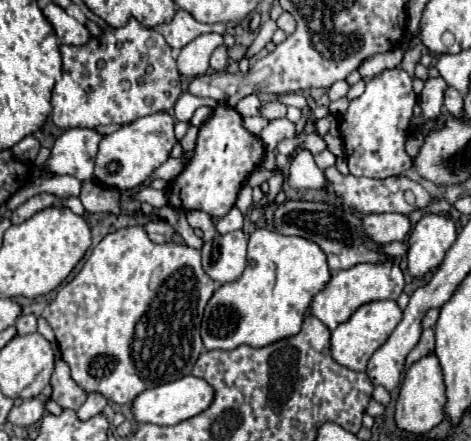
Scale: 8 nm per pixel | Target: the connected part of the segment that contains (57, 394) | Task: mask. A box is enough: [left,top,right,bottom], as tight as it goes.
[52,358,86,410]

